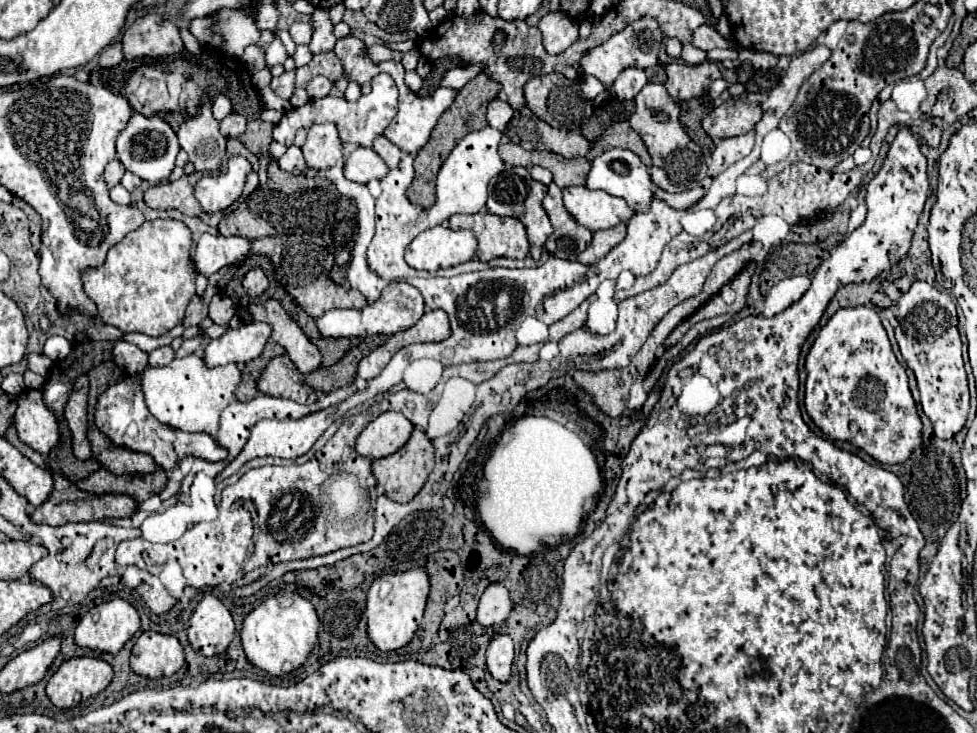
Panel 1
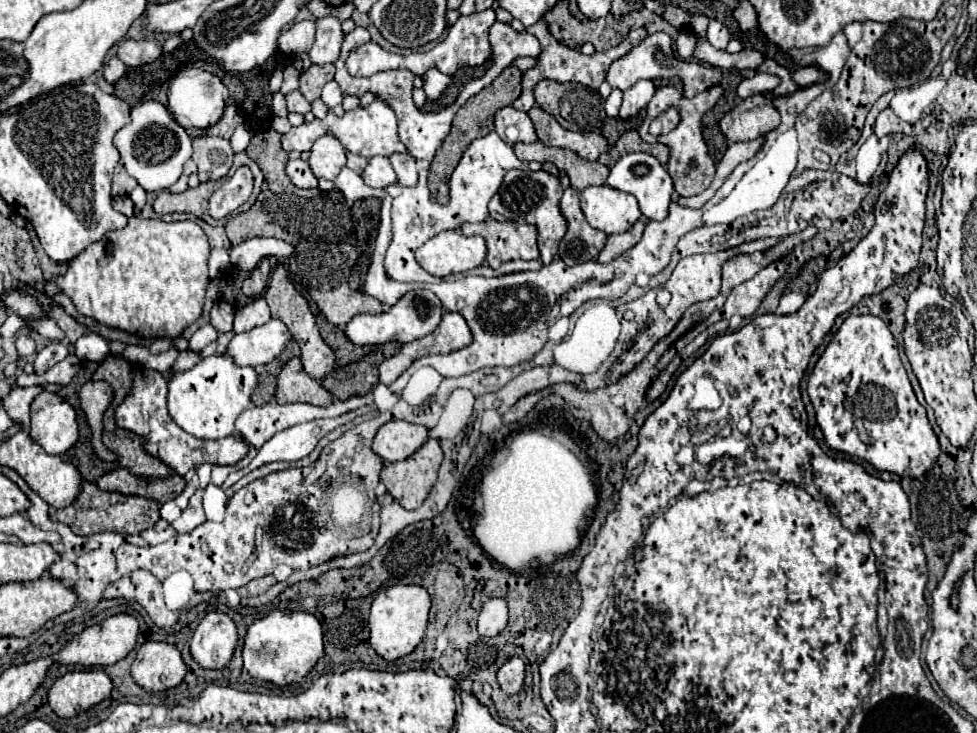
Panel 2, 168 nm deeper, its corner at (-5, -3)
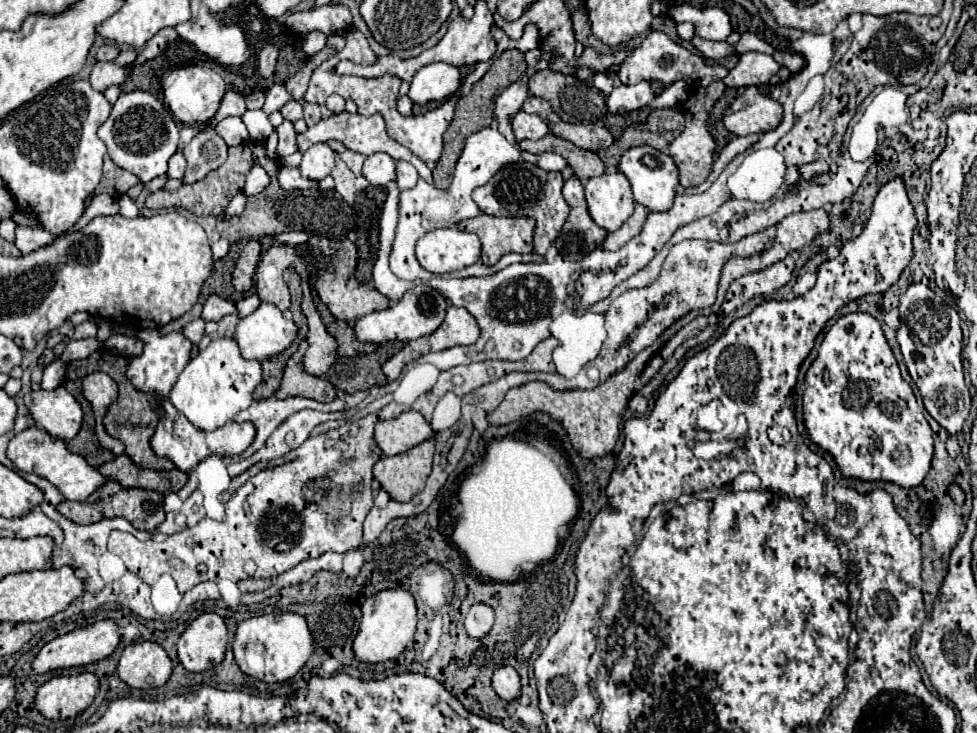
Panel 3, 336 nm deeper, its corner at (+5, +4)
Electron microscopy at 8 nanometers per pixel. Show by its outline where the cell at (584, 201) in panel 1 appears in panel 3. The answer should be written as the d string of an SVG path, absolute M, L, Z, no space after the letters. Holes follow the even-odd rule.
M620 172L590 178L584 190L592 220L608 232L620 228L624 220L634 212L636 204L628 178Z

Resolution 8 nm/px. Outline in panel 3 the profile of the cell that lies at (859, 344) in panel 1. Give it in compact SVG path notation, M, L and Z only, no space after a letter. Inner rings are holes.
M864 312L840 316L818 348L818 356L804 380L804 422L814 444L830 452L846 478L888 480L904 488L918 486L930 470L934 452L932 428L926 422L908 382L902 380L898 362L884 338L880 322Z

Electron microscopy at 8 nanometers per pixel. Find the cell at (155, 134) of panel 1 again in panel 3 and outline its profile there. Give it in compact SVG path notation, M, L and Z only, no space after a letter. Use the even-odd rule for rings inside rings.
M142 90L120 94L116 104L112 106L110 118L98 128L98 138L106 144L108 154L116 166L140 178L140 182L126 192L130 198L136 200L144 184L148 184L156 176L166 174L168 160L178 150L178 140L180 140L178 130L180 130L178 122L154 94Z

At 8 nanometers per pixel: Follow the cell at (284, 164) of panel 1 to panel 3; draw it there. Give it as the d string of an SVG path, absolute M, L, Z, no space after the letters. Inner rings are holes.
M282 166L282 168L280 168L280 176L278 176L278 180L280 180L280 186L282 186L284 190L314 188L314 186L316 186L316 182L304 178L304 176L300 174L298 168L288 168L288 166Z

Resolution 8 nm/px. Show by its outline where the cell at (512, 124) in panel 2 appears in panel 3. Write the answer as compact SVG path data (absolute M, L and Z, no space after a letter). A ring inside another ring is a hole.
M520 110L512 116L510 126L512 126L512 132L514 132L518 142L520 140L538 140L538 138L548 134L546 122L542 122L538 116L526 114L524 110Z

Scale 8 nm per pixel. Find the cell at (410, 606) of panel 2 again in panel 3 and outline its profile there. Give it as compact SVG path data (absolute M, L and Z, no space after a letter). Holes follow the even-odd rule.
M390 588L368 596L362 602L362 622L358 636L354 638L354 656L360 662L384 662L396 658L408 644L412 644L416 632L416 602L404 588Z

